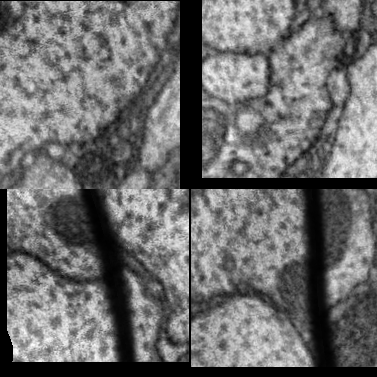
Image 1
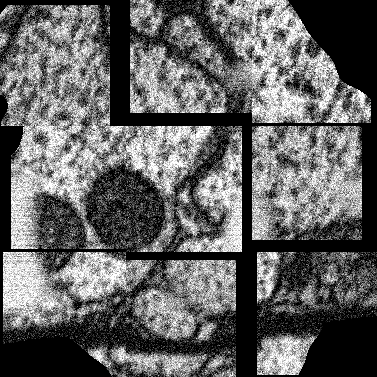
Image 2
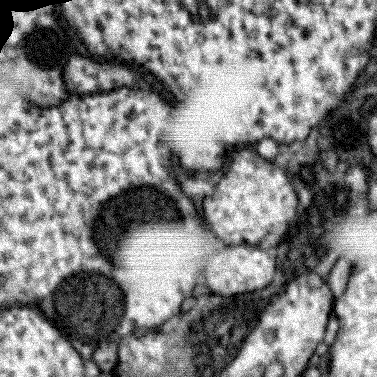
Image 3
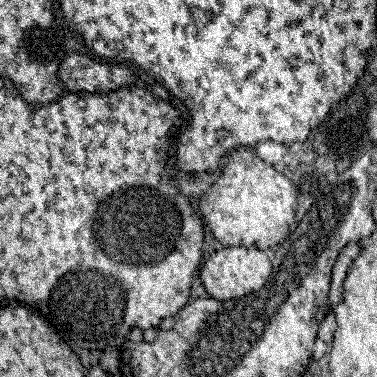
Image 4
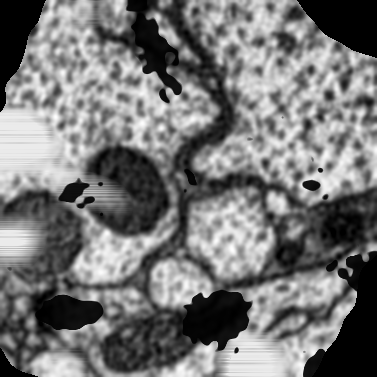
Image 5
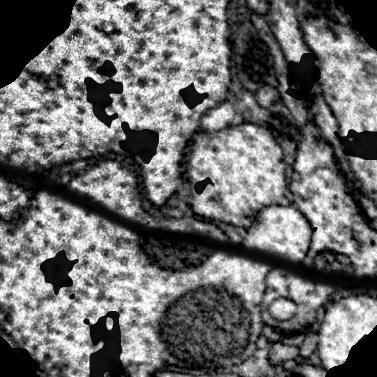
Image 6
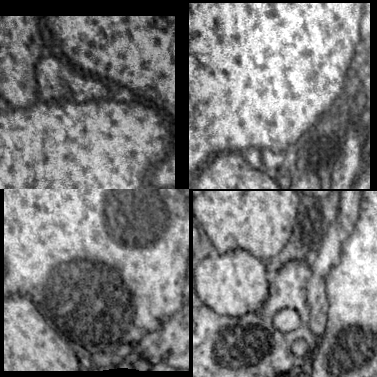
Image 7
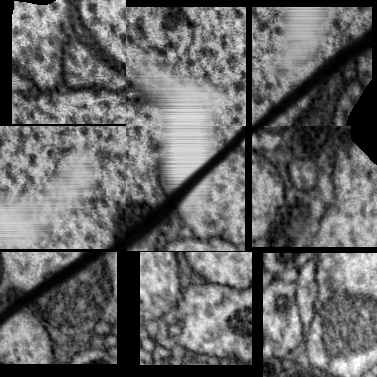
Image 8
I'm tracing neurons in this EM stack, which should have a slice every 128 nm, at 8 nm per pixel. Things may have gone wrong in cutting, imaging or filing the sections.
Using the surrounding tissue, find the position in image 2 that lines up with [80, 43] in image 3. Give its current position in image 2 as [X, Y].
[200, 3]

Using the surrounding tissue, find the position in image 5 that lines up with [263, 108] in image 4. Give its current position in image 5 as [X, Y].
[294, 160]

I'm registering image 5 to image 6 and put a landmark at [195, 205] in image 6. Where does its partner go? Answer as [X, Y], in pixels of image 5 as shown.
[190, 200]

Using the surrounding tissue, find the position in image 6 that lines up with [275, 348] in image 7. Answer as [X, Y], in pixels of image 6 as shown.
[352, 263]

